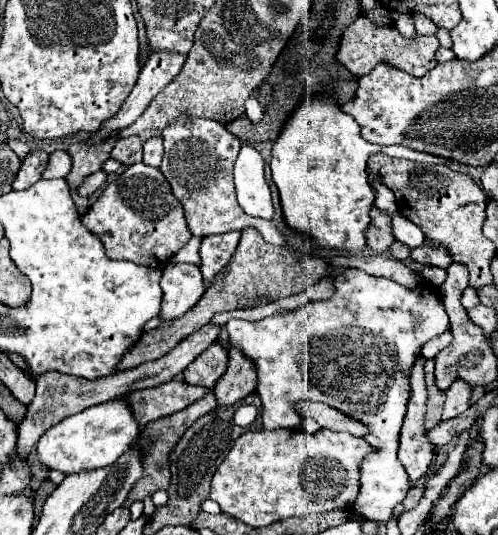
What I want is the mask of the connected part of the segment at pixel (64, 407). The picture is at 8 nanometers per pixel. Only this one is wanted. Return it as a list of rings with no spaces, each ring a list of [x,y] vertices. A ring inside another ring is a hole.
[[[206,324],[200,330],[196,330],[194,334],[190,334],[188,338],[184,338],[174,350],[170,350],[168,354],[164,354],[162,358],[154,360],[154,362],[146,362],[140,364],[138,368],[126,370],[126,372],[116,372],[110,376],[102,376],[96,380],[86,380],[80,376],[70,376],[70,374],[62,374],[62,372],[44,372],[40,376],[36,376],[36,396],[32,400],[32,404],[28,406],[26,418],[24,422],[18,426],[18,444],[16,444],[16,452],[22,460],[28,458],[30,450],[38,444],[38,440],[42,438],[42,434],[52,428],[54,424],[58,424],[60,420],[82,412],[84,408],[102,404],[106,400],[118,398],[126,392],[132,390],[144,390],[144,388],[154,388],[158,384],[164,384],[176,376],[180,376],[184,372],[184,368],[198,356],[202,354],[214,340],[218,340],[220,334],[220,326],[212,326]]]

